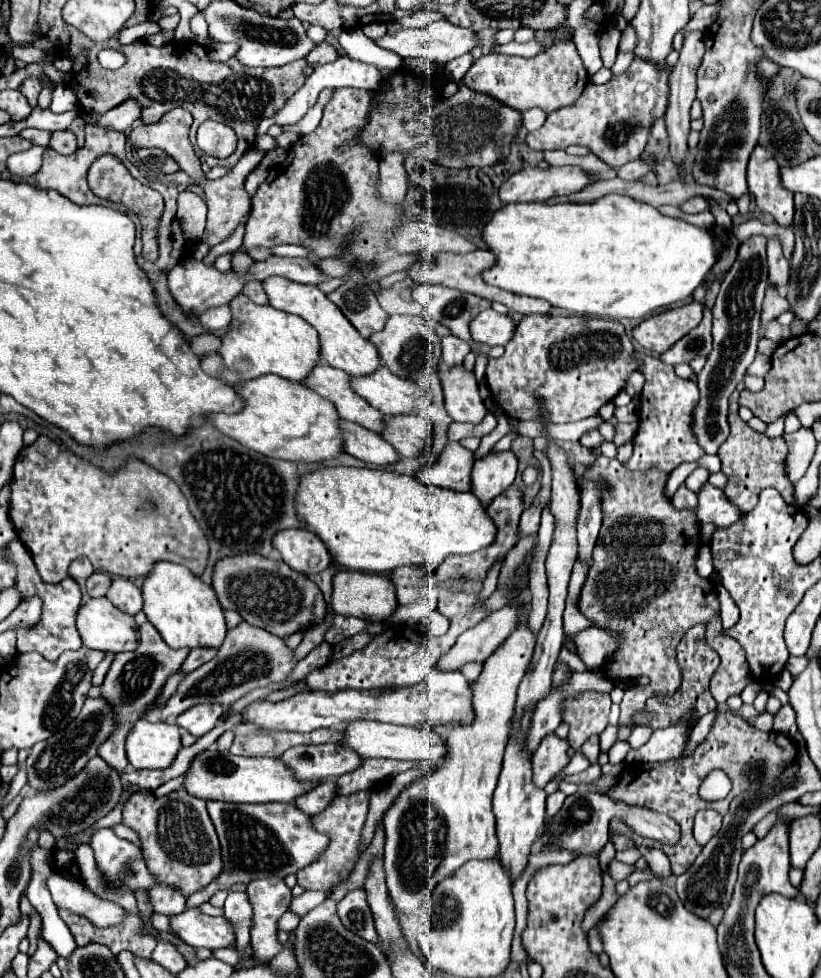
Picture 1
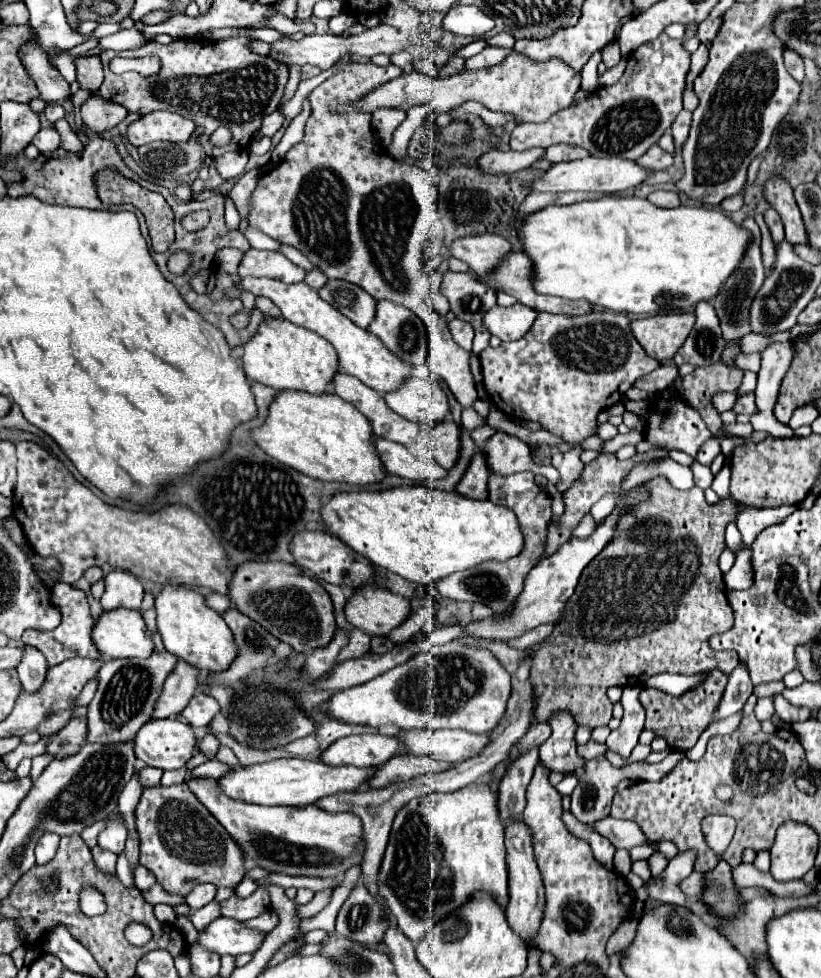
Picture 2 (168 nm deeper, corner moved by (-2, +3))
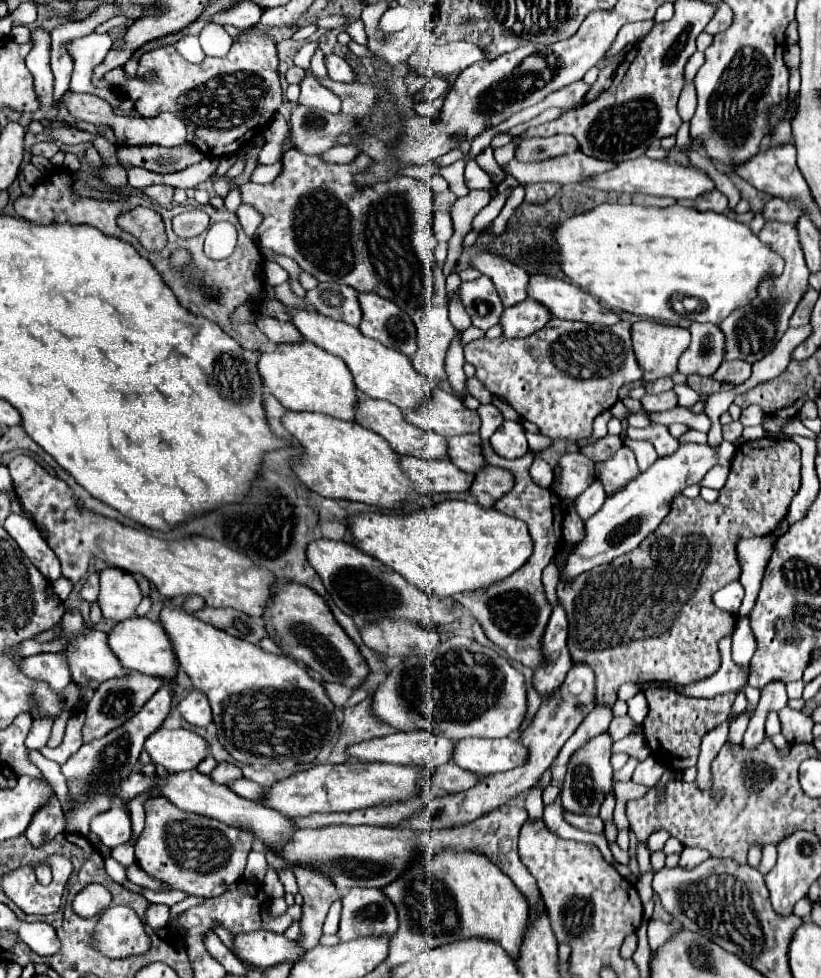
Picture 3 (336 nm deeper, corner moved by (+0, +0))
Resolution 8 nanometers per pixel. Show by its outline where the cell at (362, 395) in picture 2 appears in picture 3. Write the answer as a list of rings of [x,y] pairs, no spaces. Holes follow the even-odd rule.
[[[367,397],[359,399],[357,411],[355,411],[355,421],[361,427],[387,439],[391,449],[399,455],[409,455],[409,457],[419,457],[419,459],[449,459],[445,437],[441,437],[437,433],[425,433],[423,429],[407,423],[403,417],[403,411],[399,407],[393,407],[387,401],[377,401],[377,399],[367,399]]]

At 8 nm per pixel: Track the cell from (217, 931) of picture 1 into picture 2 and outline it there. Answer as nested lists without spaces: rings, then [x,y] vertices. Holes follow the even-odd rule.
[[[219,916],[203,932],[199,932],[197,942],[209,952],[239,956],[245,952],[255,952],[261,946],[263,938],[263,932],[249,930],[237,920]]]

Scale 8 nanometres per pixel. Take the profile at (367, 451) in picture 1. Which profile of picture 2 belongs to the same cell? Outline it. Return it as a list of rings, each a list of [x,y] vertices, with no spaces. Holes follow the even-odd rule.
[[[373,434],[373,444],[377,448],[377,456],[383,464],[383,468],[391,474],[397,474],[401,478],[409,478],[415,482],[435,482],[447,476],[447,470],[433,462],[421,462],[417,460],[403,444],[389,442],[385,438],[379,438]]]

